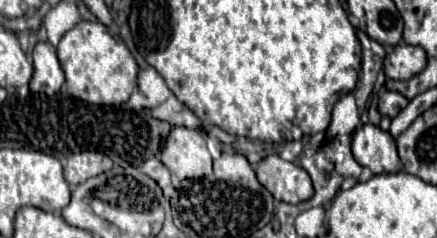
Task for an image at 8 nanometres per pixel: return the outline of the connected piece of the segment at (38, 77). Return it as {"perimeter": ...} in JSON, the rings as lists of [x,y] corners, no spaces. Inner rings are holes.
{"perimeter":[[[49,41],[37,43],[33,49],[33,77],[29,81],[29,89],[37,95],[55,97],[63,83],[65,75],[59,65],[55,47]]]}

